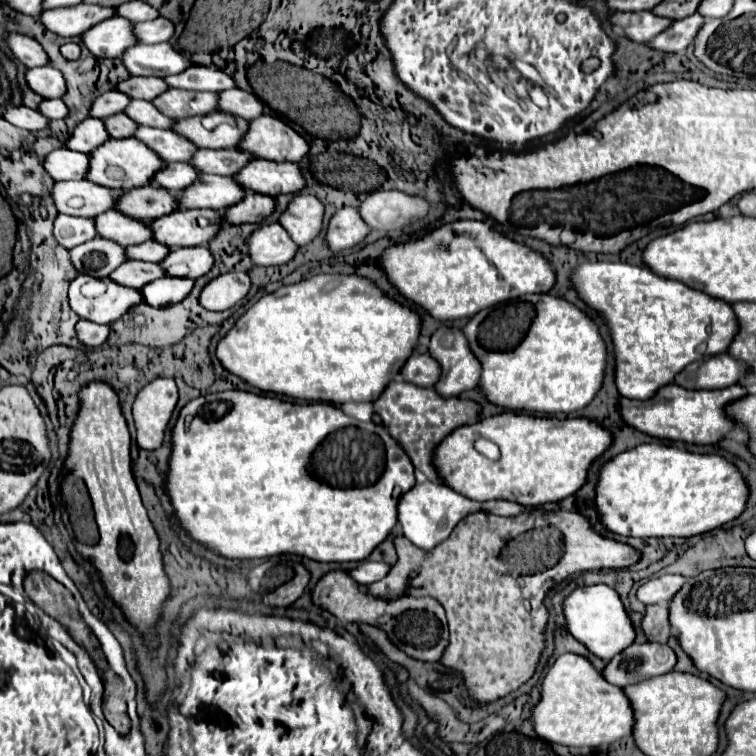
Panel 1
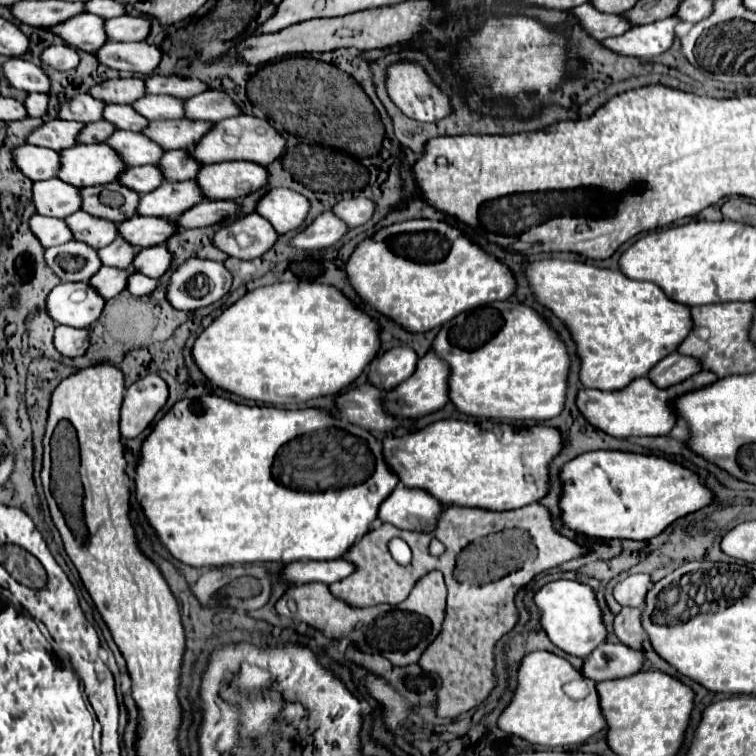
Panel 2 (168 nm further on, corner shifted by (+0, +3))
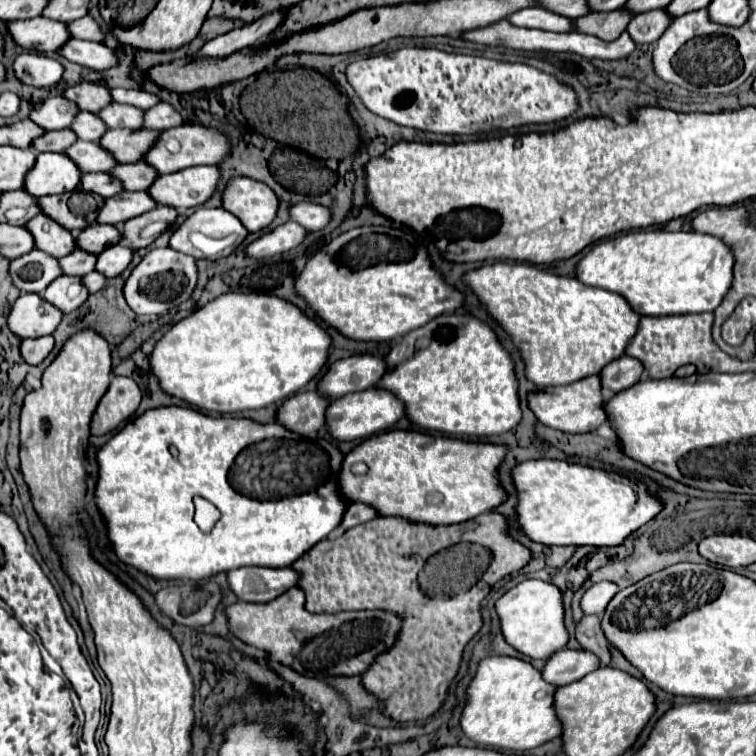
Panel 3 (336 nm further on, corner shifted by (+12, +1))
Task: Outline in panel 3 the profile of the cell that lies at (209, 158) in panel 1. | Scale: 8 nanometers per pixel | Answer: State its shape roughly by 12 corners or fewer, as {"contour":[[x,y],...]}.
{"contour":[[142,161],[110,171],[126,191],[146,191],[156,179]]}

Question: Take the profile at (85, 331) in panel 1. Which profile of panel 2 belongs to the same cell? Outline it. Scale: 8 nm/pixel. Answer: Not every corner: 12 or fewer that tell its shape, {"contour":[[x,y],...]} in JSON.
{"contour":[[58,325],[54,345],[68,357],[84,355],[90,331]]}

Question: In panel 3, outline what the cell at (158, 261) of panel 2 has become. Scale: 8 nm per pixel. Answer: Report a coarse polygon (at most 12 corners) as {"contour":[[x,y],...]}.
{"contour":[[120,243],[96,257],[96,271],[116,277],[128,267],[132,251]]}

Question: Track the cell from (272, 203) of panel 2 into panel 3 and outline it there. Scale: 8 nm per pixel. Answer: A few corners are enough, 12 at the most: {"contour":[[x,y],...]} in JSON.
{"contour":[[234,177],[222,209],[250,233],[276,217],[278,199],[262,181]]}

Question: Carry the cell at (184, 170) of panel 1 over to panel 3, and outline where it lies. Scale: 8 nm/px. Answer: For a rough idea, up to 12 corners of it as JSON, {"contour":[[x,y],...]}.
{"contour":[[88,173],[80,189],[100,197],[122,191],[120,181],[108,173]]}

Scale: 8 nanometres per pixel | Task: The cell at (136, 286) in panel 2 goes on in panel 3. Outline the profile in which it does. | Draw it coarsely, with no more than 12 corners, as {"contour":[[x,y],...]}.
{"contour":[[92,271],[82,277],[90,293],[104,287],[106,277],[98,271]]}

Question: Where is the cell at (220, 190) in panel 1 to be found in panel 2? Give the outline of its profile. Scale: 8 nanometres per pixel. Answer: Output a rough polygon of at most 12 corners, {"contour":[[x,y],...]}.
{"contour":[[196,179],[164,181],[138,215],[178,219],[202,203]]}

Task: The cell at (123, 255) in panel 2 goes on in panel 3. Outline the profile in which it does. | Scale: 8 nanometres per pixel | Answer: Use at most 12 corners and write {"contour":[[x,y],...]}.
{"contour":[[72,251],[58,259],[64,275],[82,277],[92,271],[96,255]]}

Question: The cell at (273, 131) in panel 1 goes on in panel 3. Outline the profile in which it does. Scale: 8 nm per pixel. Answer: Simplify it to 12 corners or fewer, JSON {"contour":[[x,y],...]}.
{"contour":[[196,125],[162,131],[142,157],[158,175],[218,165],[228,137]]}

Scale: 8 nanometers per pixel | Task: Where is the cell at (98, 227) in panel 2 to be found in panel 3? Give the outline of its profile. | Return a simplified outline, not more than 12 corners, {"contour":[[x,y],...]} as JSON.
{"contour":[[36,215],[24,227],[34,239],[34,249],[56,259],[76,247],[46,215]]}

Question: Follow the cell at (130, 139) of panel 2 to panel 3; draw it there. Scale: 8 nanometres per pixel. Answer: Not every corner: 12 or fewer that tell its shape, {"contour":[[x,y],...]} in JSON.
{"contour":[[98,145],[64,151],[82,173],[110,171],[116,161]]}

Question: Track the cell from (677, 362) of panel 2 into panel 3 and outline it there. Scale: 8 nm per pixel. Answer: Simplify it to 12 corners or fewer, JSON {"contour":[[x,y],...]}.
{"contour":[[628,355],[600,371],[602,393],[618,393],[640,381],[644,367]]}

